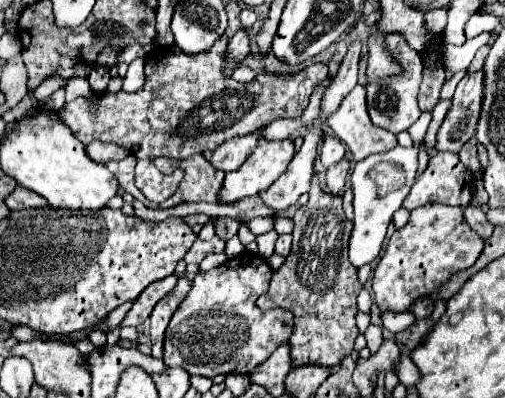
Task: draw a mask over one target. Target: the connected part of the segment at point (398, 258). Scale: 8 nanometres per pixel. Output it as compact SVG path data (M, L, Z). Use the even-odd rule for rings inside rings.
M427 204L417 208L415 212L410 212L407 226L403 230L397 230L389 238L387 250L377 264L373 276L373 292L377 306L381 310L393 312L409 310L415 300L427 298L455 272L473 266L483 252L483 244L485 240L481 240L477 232L473 232L469 224L465 224L461 208ZM413 220L417 222L413 224Z

